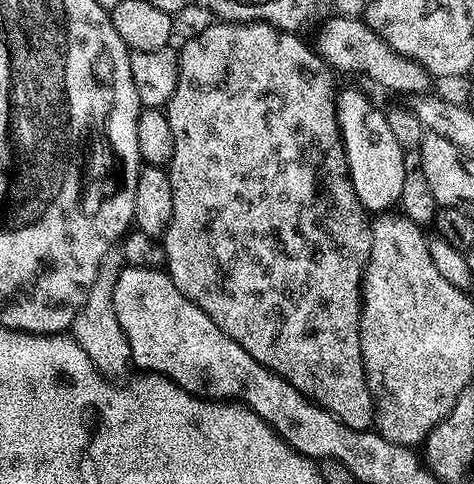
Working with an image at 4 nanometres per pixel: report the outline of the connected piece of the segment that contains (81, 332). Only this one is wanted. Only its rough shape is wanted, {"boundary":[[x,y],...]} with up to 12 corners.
{"boundary":[[119,254],[105,256],[70,328],[109,377],[133,366],[114,313]]}

